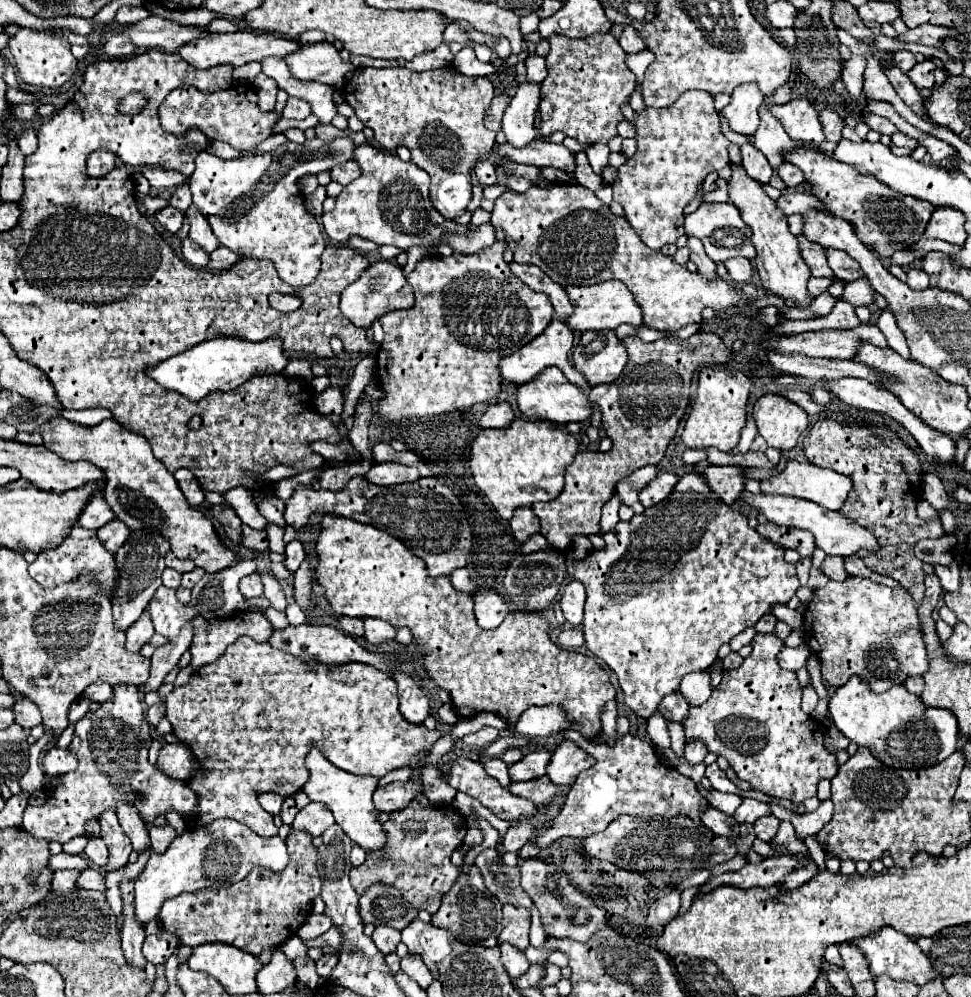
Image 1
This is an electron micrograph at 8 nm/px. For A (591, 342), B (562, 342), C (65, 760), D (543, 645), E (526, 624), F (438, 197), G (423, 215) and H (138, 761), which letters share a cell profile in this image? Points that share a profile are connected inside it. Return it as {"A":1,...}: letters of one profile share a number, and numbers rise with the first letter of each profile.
{"A":1,"B":2,"C":3,"D":4,"E":4,"F":5,"G":6,"H":7}

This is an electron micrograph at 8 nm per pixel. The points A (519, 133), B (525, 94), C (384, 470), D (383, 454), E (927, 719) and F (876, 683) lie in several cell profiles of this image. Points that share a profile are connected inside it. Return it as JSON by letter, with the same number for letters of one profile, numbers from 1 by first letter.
{"A":1,"B":1,"C":2,"D":3,"E":4,"F":5}

